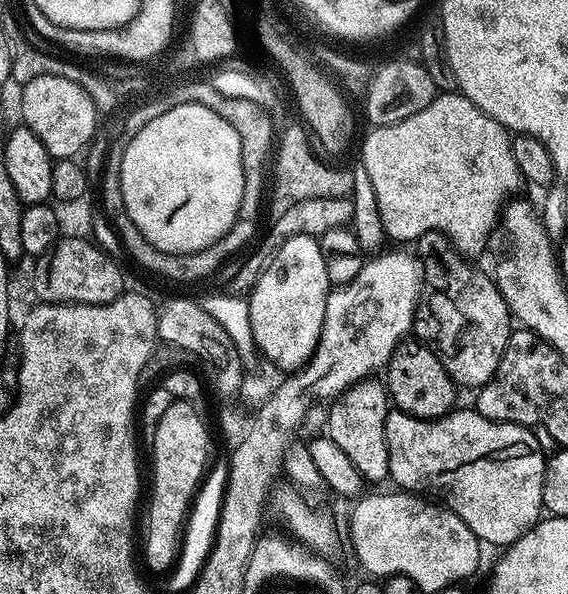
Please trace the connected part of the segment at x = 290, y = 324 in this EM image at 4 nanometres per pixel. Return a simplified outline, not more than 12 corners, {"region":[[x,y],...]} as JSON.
{"region":[[318,237],[283,242],[247,296],[253,341],[305,367],[330,291]]}

